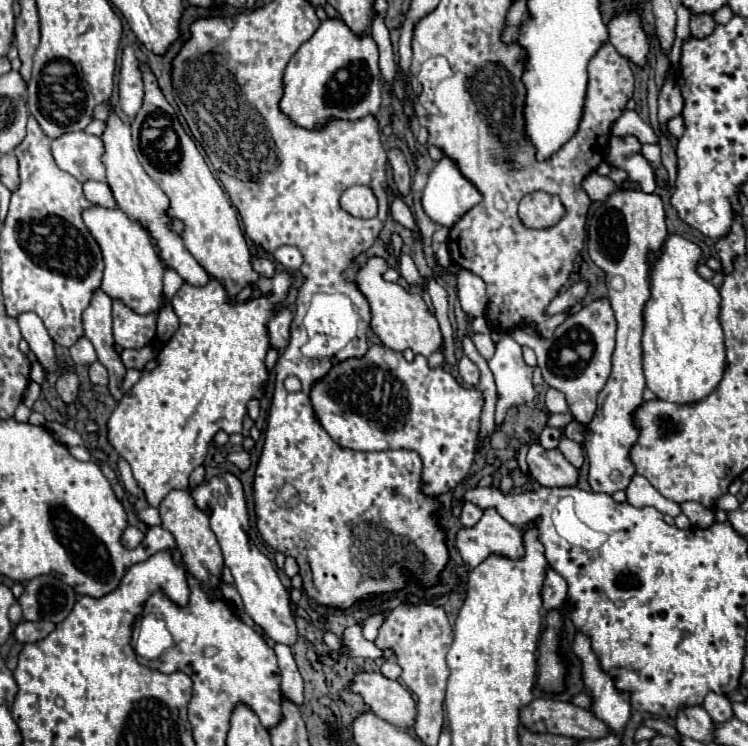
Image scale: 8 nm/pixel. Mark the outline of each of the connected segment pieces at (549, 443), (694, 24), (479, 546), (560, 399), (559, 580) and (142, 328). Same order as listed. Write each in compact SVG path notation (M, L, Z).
M546 426L540 434L540 444L542 448L550 450L550 448L556 448L560 442L560 428L552 428L552 426Z
M702 14L702 16L692 16L690 18L690 30L692 30L692 38L706 38L714 32L714 18L708 16L708 14Z
M488 508L474 528L458 532L456 546L470 568L482 564L490 554L522 558L522 530L508 524L494 508Z
M546 388L546 406L552 414L556 412L564 412L566 410L566 398L562 392L554 390L554 388Z
M546 568L546 582L542 584L542 604L544 610L554 610L554 608L562 608L566 602L566 590L568 584L566 580L554 570L554 568Z
M114 300L114 340L122 348L142 348L154 342L156 314L138 316L120 300Z

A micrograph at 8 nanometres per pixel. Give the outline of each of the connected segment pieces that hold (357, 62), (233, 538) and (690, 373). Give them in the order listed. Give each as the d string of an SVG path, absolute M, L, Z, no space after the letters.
M326 20L320 24L316 34L300 46L288 64L288 76L284 74L284 96L280 110L296 126L308 130L320 130L332 120L352 120L374 116L380 108L380 70L378 70L378 48L372 36L356 36L342 20Z
M222 474L212 480L208 480L204 486L192 490L194 500L202 510L212 510L210 516L210 528L214 530L222 554L224 564L232 570L234 584L242 596L246 614L260 626L268 638L272 638L278 644L292 646L298 640L298 628L290 610L290 596L288 590L282 586L274 564L254 546L254 542L248 538L248 510L244 500L242 482L232 474Z
M678 234L668 236L658 262L656 254L650 254L652 296L644 308L644 378L646 386L660 400L678 406L694 406L708 398L720 384L726 368L720 294L712 282L696 274L698 256L700 248Z

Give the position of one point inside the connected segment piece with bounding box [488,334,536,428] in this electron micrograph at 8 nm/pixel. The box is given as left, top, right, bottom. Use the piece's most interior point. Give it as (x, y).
(513, 378)

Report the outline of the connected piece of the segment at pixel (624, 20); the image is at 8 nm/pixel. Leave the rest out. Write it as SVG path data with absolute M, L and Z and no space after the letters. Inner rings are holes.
M638 8L616 12L608 22L608 34L608 40L618 50L618 54L640 68L648 64L650 42L642 28L642 12Z

